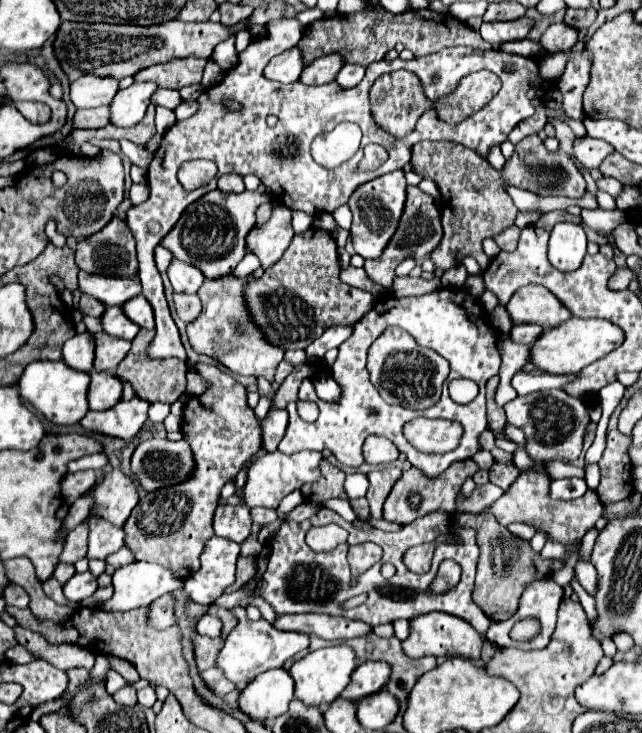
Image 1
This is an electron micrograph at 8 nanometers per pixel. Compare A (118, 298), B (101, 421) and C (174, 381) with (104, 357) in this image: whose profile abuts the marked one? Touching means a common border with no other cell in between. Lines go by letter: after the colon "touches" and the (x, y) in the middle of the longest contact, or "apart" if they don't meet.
A: apart
B: apart
C: touches (123, 358)

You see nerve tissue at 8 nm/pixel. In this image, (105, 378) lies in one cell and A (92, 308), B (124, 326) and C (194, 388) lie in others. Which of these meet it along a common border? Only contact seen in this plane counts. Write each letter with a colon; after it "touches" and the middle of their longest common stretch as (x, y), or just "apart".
A: apart
B: apart
C: apart

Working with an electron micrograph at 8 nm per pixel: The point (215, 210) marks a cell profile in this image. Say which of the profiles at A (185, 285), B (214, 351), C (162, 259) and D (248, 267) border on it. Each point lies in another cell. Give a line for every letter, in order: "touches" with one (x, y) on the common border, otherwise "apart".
A: touches (192, 264)
B: touches (218, 277)
C: touches (167, 249)
D: touches (239, 262)

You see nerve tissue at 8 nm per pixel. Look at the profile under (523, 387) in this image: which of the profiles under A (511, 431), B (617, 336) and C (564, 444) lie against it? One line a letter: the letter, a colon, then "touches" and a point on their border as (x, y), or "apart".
A: apart
B: touches (560, 373)
C: touches (539, 391)

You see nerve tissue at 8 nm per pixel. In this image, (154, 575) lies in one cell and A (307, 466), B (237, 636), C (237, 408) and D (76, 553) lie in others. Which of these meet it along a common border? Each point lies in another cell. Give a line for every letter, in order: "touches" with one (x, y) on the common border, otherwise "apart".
A: apart
B: apart
C: touches (164, 566)
D: apart

